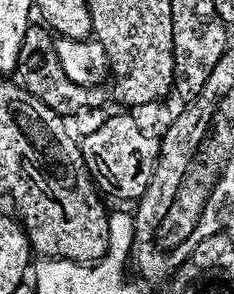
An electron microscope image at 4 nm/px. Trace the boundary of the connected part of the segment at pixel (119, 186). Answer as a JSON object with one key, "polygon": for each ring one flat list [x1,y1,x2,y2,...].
{"polygon":[[111,114,96,133,81,137,80,146,90,177,103,196,137,201,149,189,154,170,158,167,160,143,132,116]]}

